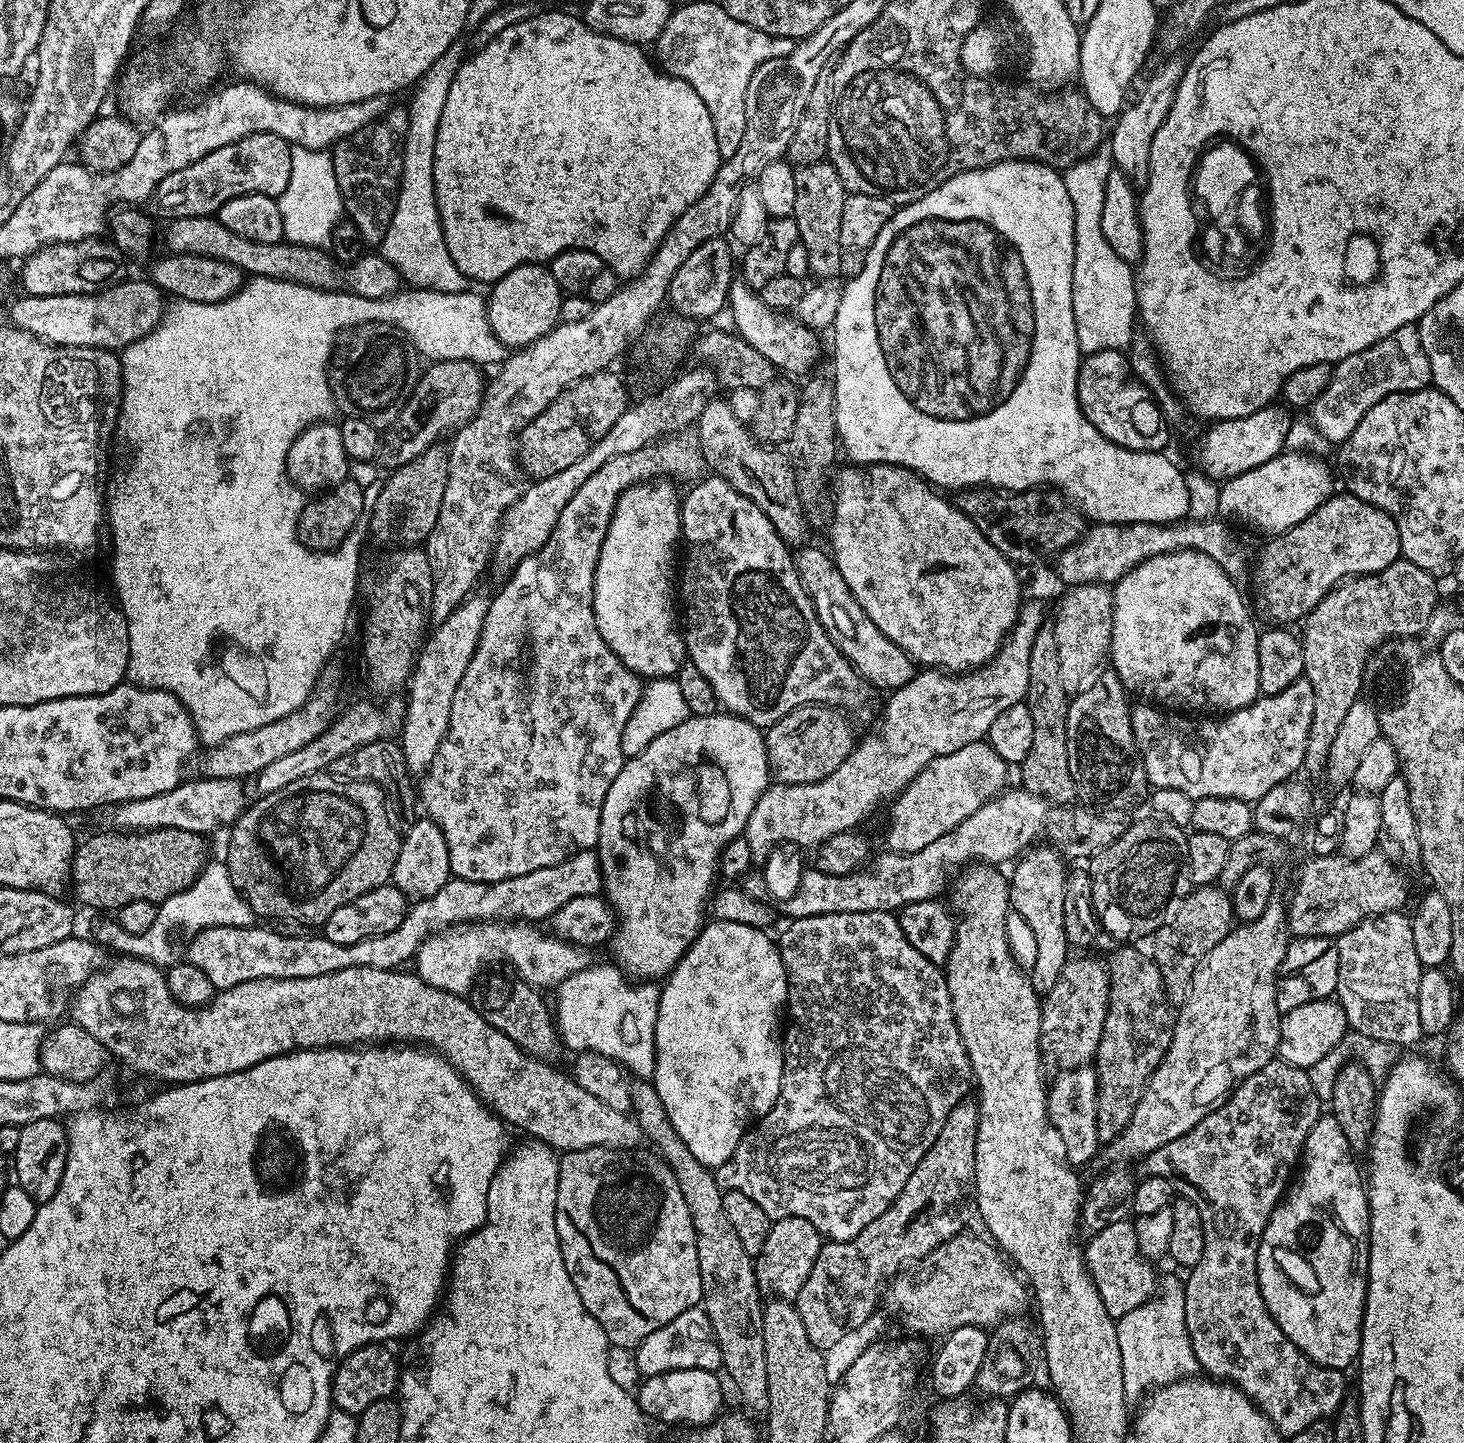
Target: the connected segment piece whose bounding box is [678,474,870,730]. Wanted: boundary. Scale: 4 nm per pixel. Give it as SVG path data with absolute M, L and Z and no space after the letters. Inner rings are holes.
M712 474L709 477L709 480L701 479L699 482L693 483L689 487L693 488L688 493L686 491L683 493L680 502L682 544L683 547L688 547L688 553L682 556L684 572L682 568L678 576L678 596L682 601L682 635L687 659L694 666L698 666L698 670L702 670L706 682L710 682L710 686L714 686L714 694L720 699L720 708L725 713L740 716L761 730L771 728L774 722L778 722L786 714L790 714L803 704L826 704L840 710L862 707L868 700L869 685L856 673L855 666L842 655L840 647L826 634L822 622L818 622L818 614L814 610L808 591L804 589L804 583L796 575L796 566L790 555L789 545L785 544L784 539L778 534L778 530L774 530L770 518L766 518L766 514L762 514L762 510L758 510L758 506L754 506L754 502L750 502L750 498L743 496L737 488L730 486L730 482L726 482L720 476Z

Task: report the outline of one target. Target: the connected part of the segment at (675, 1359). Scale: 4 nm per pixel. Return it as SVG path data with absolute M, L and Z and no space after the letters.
M697 1306L678 1314L674 1322L666 1322L662 1330L654 1330L641 1344L636 1345L636 1361L641 1377L662 1374L670 1370L706 1370L716 1372L721 1367L720 1348L712 1333L712 1323L703 1307Z

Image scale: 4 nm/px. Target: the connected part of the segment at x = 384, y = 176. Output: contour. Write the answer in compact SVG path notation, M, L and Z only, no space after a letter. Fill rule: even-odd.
M389 107L373 124L367 124L362 130L342 138L330 149L334 174L338 178L340 192L344 195L344 211L365 245L379 246L390 226L396 195L400 193L404 135L407 129L407 111L403 107Z

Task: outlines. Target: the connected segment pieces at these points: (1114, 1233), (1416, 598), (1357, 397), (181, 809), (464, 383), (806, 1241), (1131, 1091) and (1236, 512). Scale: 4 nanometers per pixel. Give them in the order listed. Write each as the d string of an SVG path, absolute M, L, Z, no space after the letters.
M1131 1219L1113 1222L1106 1230L1098 1230L1087 1241L1083 1249L1084 1262L1092 1275L1094 1286L1113 1318L1130 1314L1130 1310L1138 1310L1145 1302L1152 1299L1158 1291L1158 1275L1153 1265L1138 1250L1138 1234L1136 1225Z
M1401 558L1386 566L1386 570L1369 576L1354 576L1337 584L1303 621L1303 679L1314 686L1316 699L1304 755L1305 773L1316 776L1325 771L1330 746L1350 706L1361 699L1364 667L1372 651L1397 638L1419 637L1427 629L1432 611L1438 607L1436 584L1437 577L1422 570L1422 566L1414 566L1414 562Z
M1415 325L1394 330L1374 346L1342 359L1332 369L1326 390L1310 405L1310 419L1322 437L1341 444L1354 432L1371 406L1390 394L1417 392L1431 385L1430 362L1422 349L1420 331Z
M230 777L199 779L185 779L178 786L174 786L174 790L154 794L154 798L138 798L115 805L111 809L111 827L121 832L149 832L159 828L174 828L209 834L208 832L214 831L215 828L227 829L235 824L246 807L243 783Z
M437 360L429 363L421 371L416 385L407 393L408 401L406 396L404 409L397 414L388 432L386 428L383 433L379 463L384 463L388 470L401 468L425 452L430 445L443 441L444 435L447 437L468 423L484 400L486 376L480 372L483 372L481 365L471 364L469 360Z
M791 1216L773 1220L772 1228L766 1234L766 1242L754 1260L756 1281L760 1283L761 1293L772 1298L795 1301L802 1286L806 1286L806 1278L810 1278L810 1270L814 1270L821 1243L820 1231L810 1222L806 1222L806 1218Z
M1120 946L1112 957L1107 957L1108 969L1108 1009L1106 1022L1102 1026L1102 1038L1094 1057L1097 1074L1097 1130L1101 1145L1108 1144L1134 1118L1134 1106L1142 1098L1152 1071L1159 1066L1171 1044L1174 1008L1168 999L1162 974L1151 955L1142 953L1136 946Z
M1285 450L1264 465L1230 477L1220 484L1220 516L1229 521L1241 520L1260 532L1268 532L1269 537L1278 536L1310 518L1310 514L1314 514L1314 510L1333 495L1328 462L1318 455Z

